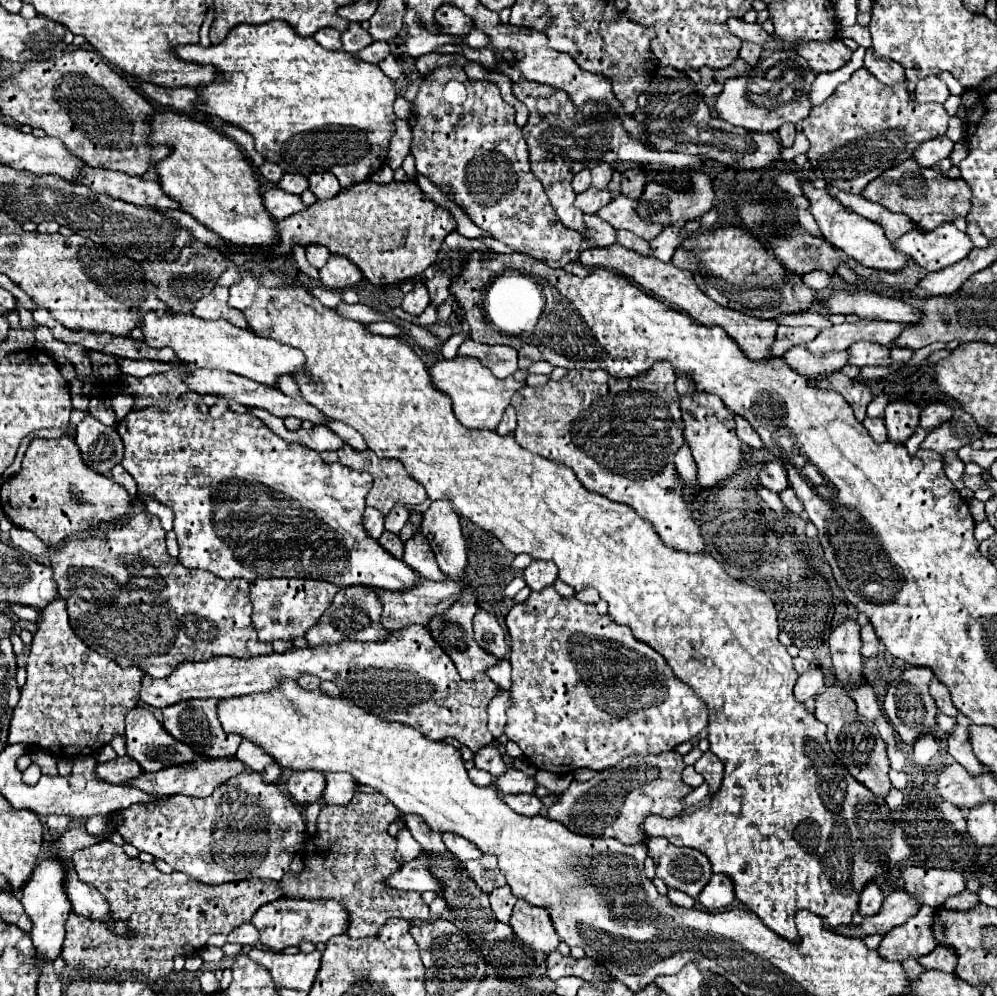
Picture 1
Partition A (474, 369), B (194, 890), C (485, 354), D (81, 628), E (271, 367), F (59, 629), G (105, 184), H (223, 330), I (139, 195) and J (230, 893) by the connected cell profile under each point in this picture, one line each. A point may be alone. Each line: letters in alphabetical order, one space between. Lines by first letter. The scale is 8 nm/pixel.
A
B J
C
D
E H
F
G I

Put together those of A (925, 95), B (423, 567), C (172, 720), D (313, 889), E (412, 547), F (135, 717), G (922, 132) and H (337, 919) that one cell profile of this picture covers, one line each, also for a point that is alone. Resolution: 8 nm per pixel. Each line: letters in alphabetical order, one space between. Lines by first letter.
A
B E
C
D
F
G
H

